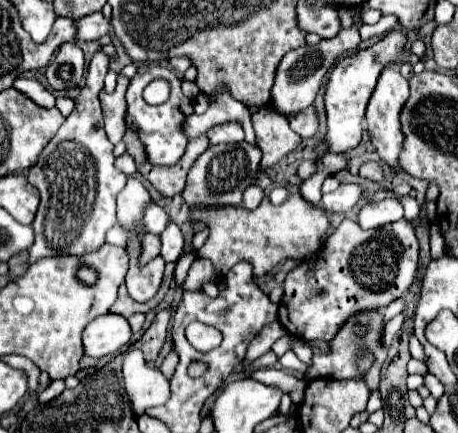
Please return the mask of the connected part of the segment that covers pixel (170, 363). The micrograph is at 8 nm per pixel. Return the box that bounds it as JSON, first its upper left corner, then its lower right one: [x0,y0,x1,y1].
[160,348,178,380]

